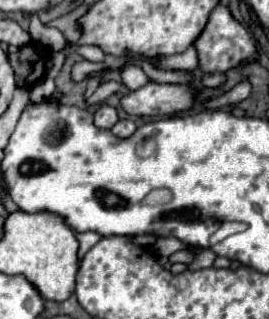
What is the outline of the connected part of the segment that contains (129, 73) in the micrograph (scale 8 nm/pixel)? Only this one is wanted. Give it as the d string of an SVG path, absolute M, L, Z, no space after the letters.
M129 66L129 68L121 70L121 82L131 90L139 90L141 86L145 86L149 82L149 78L143 74L143 70L139 66Z

